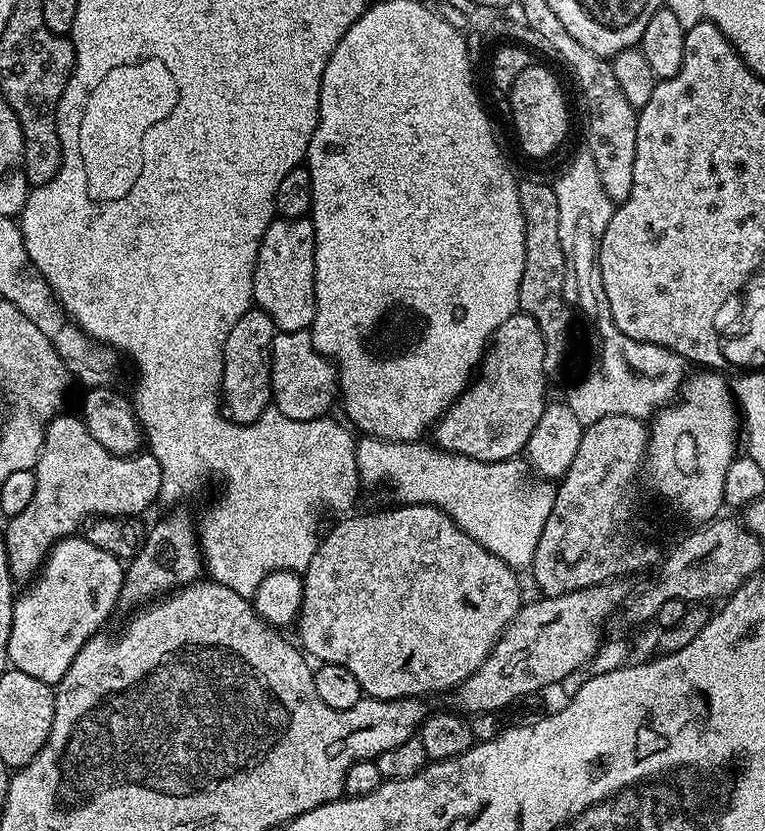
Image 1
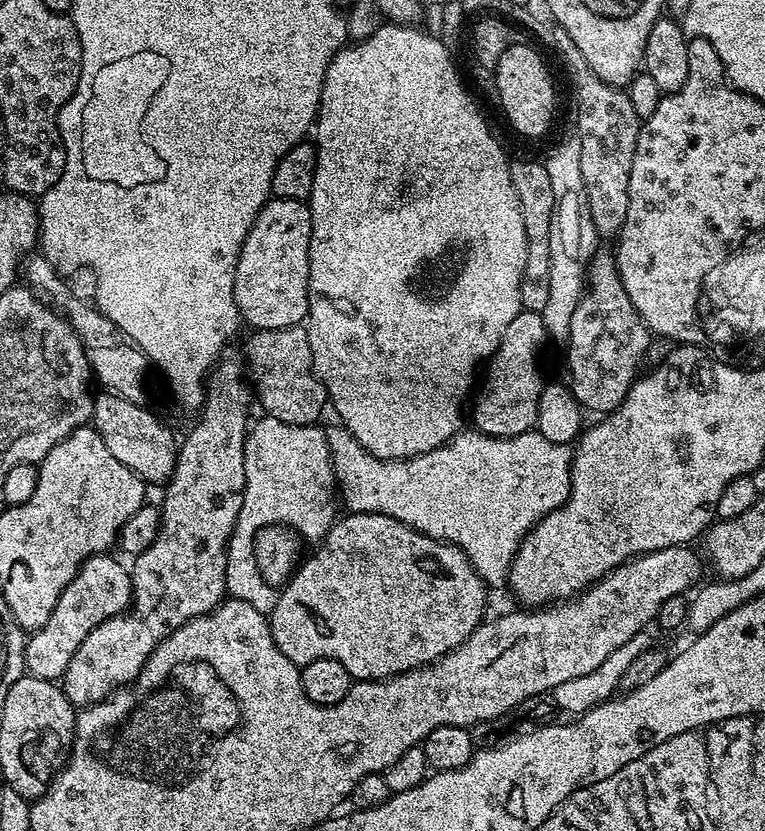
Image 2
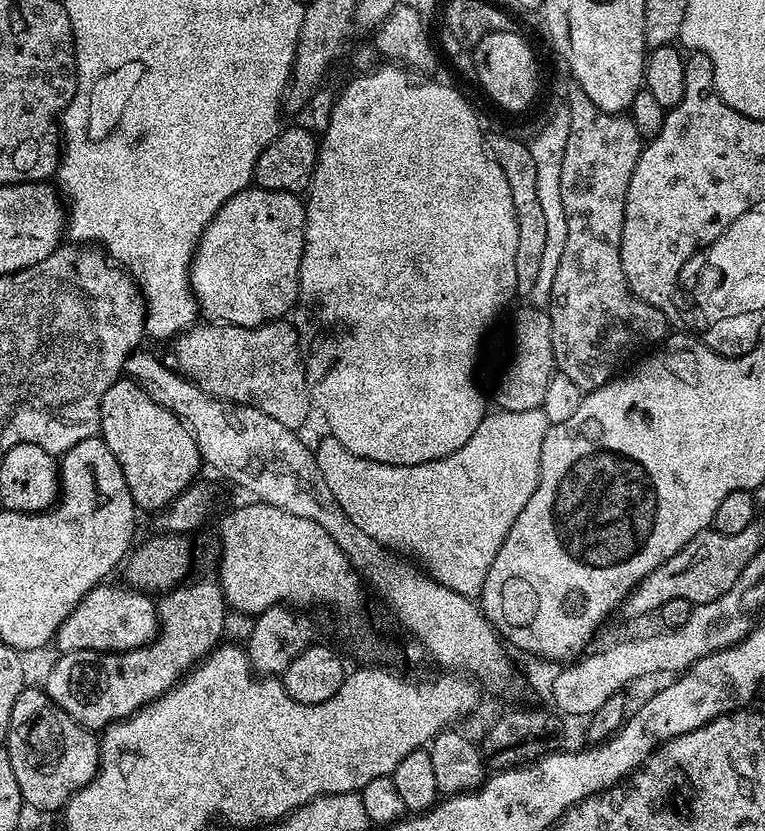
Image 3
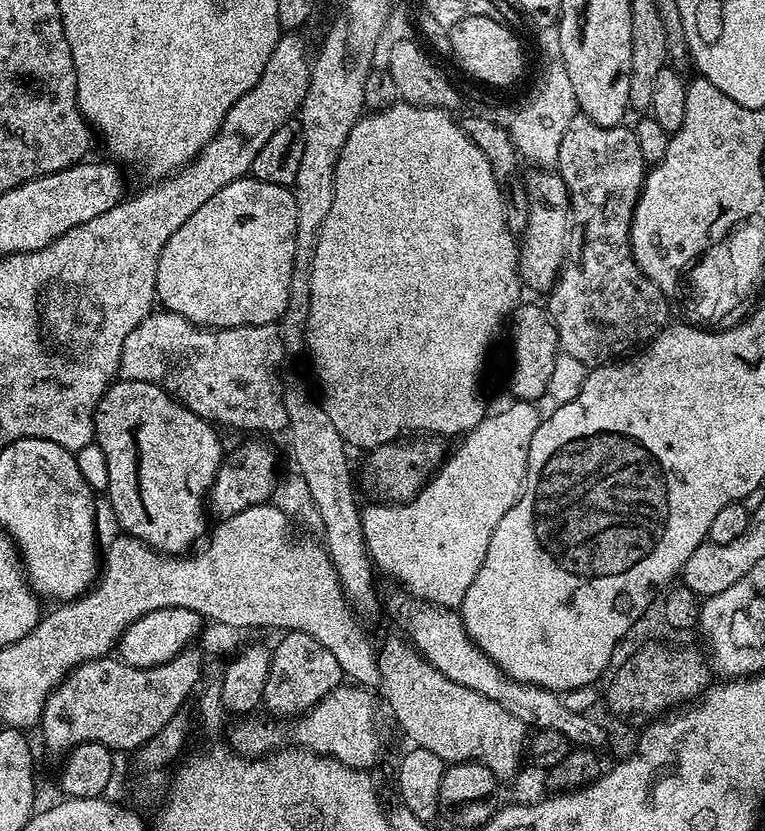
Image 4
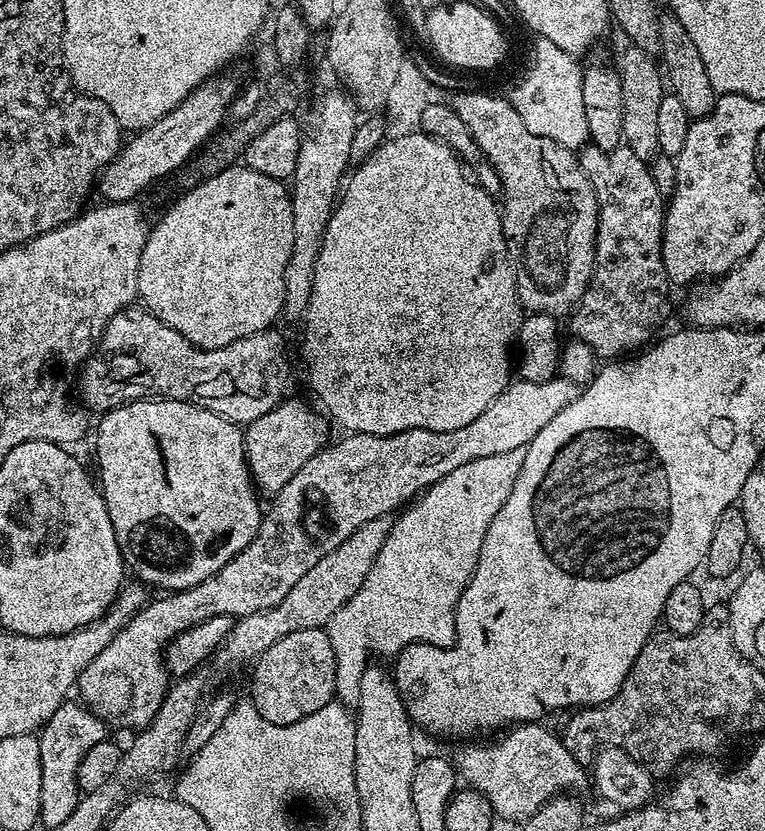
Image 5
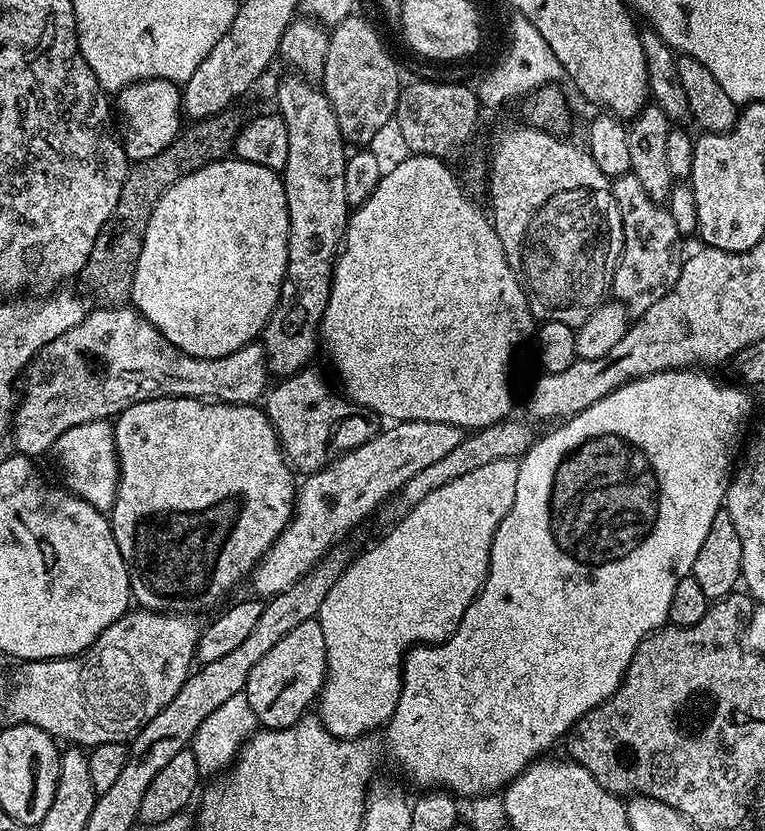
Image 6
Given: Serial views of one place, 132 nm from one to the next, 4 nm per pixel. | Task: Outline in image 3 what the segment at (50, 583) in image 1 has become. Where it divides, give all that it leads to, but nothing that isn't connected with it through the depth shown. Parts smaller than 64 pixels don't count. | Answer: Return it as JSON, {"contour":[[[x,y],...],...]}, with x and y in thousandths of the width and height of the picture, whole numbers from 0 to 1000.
{"contour":[[[137,700],[128,704],[127,708],[118,709],[112,720],[107,720],[107,724],[102,724],[102,729],[94,735],[92,744],[86,744],[86,748],[81,748],[71,771],[71,780],[75,780],[72,782],[75,786],[169,785],[176,780],[191,777],[197,770],[204,769],[209,759],[209,744],[204,739],[205,723],[197,716],[171,705],[156,708],[154,704],[146,702]]]}

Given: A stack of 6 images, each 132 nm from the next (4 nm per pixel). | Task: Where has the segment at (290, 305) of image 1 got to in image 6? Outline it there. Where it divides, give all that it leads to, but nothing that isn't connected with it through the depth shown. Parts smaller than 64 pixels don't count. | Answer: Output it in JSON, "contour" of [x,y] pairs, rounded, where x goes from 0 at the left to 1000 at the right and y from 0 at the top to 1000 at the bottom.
{"contour":[[[299,190],[254,203],[233,219],[227,219],[227,224],[217,229],[217,233],[212,233],[207,248],[201,248],[201,258],[196,258],[196,272],[191,272],[191,286],[186,291],[186,306],[180,306],[170,361],[178,374],[193,384],[233,422],[256,428],[260,433],[278,433],[290,431],[295,426],[306,426],[306,421],[331,413],[344,401],[350,391],[350,384],[366,361],[366,345],[375,324],[376,249],[367,208],[359,202]]]}

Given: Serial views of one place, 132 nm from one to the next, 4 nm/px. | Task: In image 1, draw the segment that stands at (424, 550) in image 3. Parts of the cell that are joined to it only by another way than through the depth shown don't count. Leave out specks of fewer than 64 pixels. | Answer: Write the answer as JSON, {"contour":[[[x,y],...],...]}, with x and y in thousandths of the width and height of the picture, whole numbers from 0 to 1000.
{"contour":[[[472,523],[465,529],[465,556],[468,558],[468,570],[471,572],[472,584],[481,582],[503,582],[515,596],[519,597],[524,608],[531,606],[561,606],[573,614],[578,614],[591,625],[593,631],[597,631],[609,643],[614,643],[614,647],[620,647],[620,652],[625,652],[635,662],[641,662],[641,667],[646,667],[661,676],[671,686],[694,685],[698,676],[698,662],[703,662],[703,647],[708,647],[708,633],[714,633],[714,623],[719,623],[719,614],[724,609],[724,599],[727,598],[727,587],[723,584],[716,584],[716,580],[701,580],[706,582],[695,582],[689,587],[685,584],[685,563],[688,568],[688,558],[684,552],[671,551],[668,554],[652,554],[651,556],[630,556],[620,551],[609,551],[600,549],[592,544],[576,544],[574,538],[566,537],[563,533],[556,532],[535,532],[531,529],[495,529],[492,525]]]}

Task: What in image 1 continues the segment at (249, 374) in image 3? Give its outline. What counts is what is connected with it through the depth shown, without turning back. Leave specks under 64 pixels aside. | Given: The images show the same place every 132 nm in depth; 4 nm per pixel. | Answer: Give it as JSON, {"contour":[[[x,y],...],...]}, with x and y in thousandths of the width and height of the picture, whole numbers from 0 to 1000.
{"contour":[[[362,398],[356,408],[356,486],[359,495],[374,498],[380,505],[417,505],[427,502],[429,496],[442,481],[442,449],[433,433],[413,420],[407,398]]]}

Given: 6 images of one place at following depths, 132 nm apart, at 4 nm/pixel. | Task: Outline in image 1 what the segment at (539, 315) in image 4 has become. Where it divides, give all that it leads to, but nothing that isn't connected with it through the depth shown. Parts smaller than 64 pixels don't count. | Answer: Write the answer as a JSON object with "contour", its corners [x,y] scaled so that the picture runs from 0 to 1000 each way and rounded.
{"contour":[[[678,373],[661,383],[643,403],[620,456],[567,511],[569,533],[575,543],[630,556],[678,550],[689,540],[693,522],[703,513],[714,485],[712,431],[714,416],[703,387]]]}

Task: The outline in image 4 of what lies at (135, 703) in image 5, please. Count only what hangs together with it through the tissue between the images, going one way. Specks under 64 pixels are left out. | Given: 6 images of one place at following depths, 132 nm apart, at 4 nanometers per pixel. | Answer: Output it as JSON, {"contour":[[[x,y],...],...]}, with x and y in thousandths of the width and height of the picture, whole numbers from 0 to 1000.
{"contour":[[[533,527],[527,532],[501,534],[485,540],[480,545],[481,555],[476,564],[469,564],[468,582],[477,587],[484,596],[492,597],[493,603],[506,604],[511,608],[527,606],[531,602],[540,602],[554,584],[570,572],[576,558],[583,552],[583,543],[574,528],[570,527]]]}

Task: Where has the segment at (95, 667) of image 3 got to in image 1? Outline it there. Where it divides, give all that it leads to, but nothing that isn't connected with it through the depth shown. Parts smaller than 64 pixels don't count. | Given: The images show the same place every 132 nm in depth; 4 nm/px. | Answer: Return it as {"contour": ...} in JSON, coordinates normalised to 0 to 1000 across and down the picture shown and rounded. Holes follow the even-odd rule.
{"contour":[[[328,369],[306,387],[295,402],[290,431],[290,491],[299,505],[312,510],[329,510],[352,495],[356,486],[356,408],[363,396],[353,378]],[[225,614],[204,632],[192,637],[188,653],[180,667],[166,675],[162,686],[162,704],[157,711],[156,730],[182,733],[205,720],[213,720],[243,703],[255,703],[268,687],[267,670],[261,667],[259,653],[259,631],[241,616]]]}

